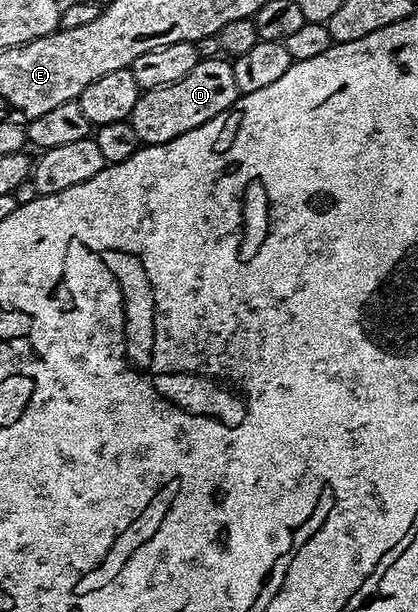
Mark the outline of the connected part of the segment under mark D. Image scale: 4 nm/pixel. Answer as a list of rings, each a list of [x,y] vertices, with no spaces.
[[[223,57],[201,58],[198,65],[182,76],[182,80],[143,91],[138,104],[134,104],[130,121],[143,145],[166,144],[182,136],[182,132],[190,132],[206,124],[206,120],[214,120],[214,116],[226,113],[236,105],[237,97],[231,61]]]

